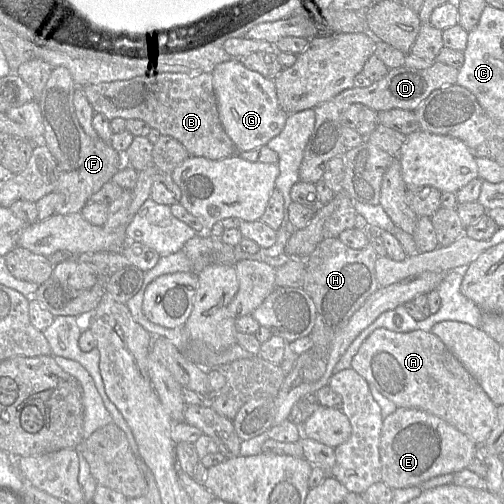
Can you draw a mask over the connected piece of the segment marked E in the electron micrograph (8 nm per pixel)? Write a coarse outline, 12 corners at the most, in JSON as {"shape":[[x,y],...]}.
{"shape":[[427,411],[383,420],[381,481],[420,486],[465,469],[478,447]]}

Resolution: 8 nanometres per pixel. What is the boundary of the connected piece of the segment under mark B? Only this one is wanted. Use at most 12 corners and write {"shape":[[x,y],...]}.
{"shape":[[212,73],[87,85],[96,113],[143,120],[190,156],[236,148]]}

